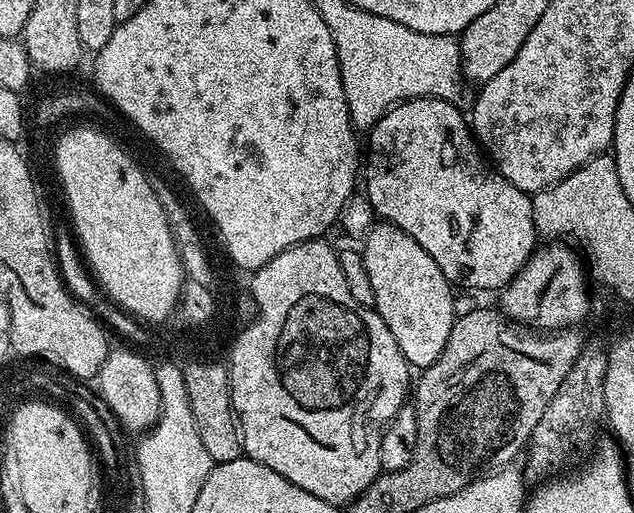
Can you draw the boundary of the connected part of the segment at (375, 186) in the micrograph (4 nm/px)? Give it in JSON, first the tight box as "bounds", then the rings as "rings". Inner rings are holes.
{"bounds":[362,96,538,294],"rings":[[[419,96],[416,100],[404,100],[389,108],[384,113],[384,117],[367,133],[368,148],[366,144],[366,163],[362,168],[362,188],[368,201],[371,202],[373,210],[376,211],[377,217],[381,221],[398,226],[406,234],[410,234],[410,238],[414,238],[414,242],[418,242],[418,246],[422,246],[422,250],[426,250],[426,254],[430,254],[430,258],[434,258],[434,262],[438,262],[438,270],[442,270],[442,274],[448,279],[449,284],[457,289],[471,290],[477,294],[492,291],[495,293],[507,286],[524,269],[525,262],[532,257],[533,251],[537,247],[538,233],[532,217],[532,196],[518,190],[518,186],[506,182],[504,176],[490,167],[465,113],[463,116],[456,107],[457,105],[451,100],[440,100],[437,96]]]}

